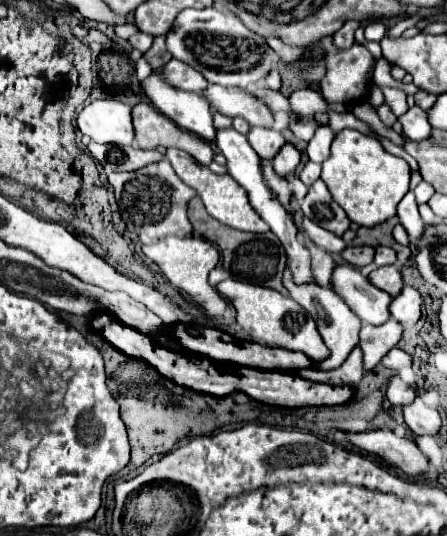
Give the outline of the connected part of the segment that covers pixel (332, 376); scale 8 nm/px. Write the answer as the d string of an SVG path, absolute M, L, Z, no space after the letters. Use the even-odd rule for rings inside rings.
M359 344L351 350L349 358L335 370L299 370L297 372L301 378L311 380L311 382L323 382L323 384L331 384L331 386L341 386L341 384L349 384L349 386L357 386L361 382L365 370L363 370L363 350L359 350Z

